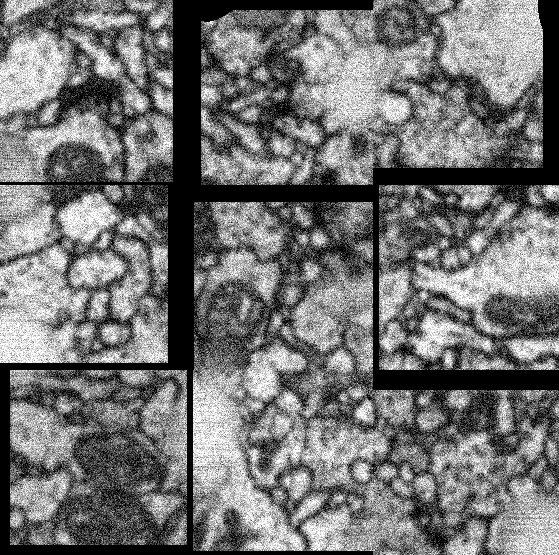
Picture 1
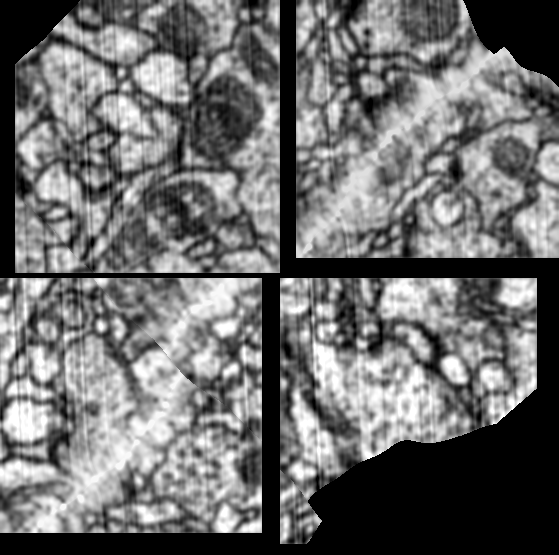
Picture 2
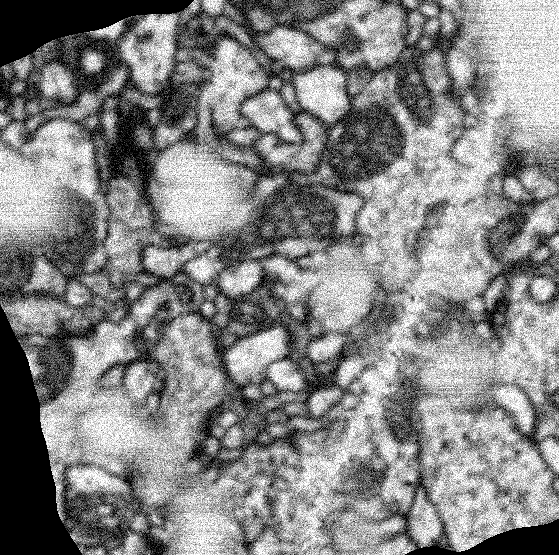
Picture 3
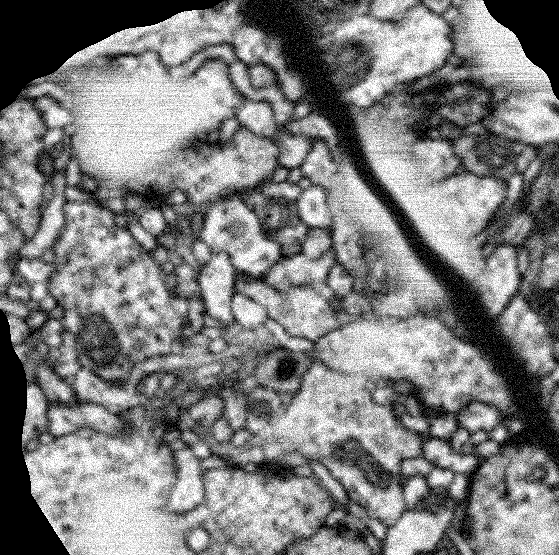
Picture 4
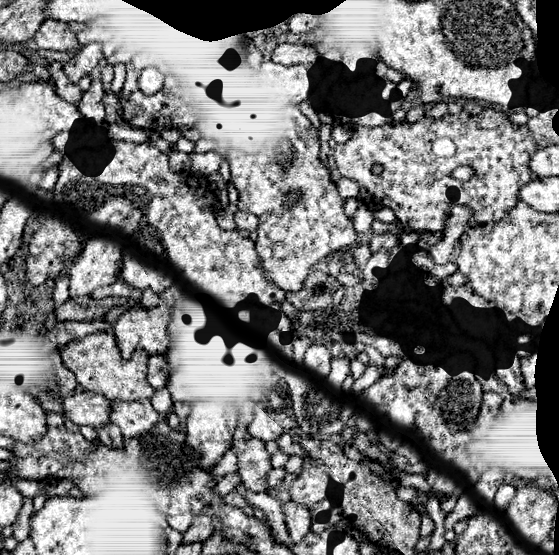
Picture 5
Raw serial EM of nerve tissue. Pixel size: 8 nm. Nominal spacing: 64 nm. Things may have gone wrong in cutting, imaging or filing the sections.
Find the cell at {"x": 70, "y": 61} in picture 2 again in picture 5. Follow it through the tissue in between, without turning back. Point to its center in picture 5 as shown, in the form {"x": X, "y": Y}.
{"x": 97, "y": 364}

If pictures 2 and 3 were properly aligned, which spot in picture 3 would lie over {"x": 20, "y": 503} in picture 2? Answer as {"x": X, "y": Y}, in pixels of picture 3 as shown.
{"x": 79, "y": 508}

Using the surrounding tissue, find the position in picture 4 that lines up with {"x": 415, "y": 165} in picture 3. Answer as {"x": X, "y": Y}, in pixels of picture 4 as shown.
{"x": 456, "y": 360}

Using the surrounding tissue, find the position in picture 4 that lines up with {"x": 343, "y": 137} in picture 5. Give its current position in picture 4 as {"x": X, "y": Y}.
{"x": 330, "y": 516}

